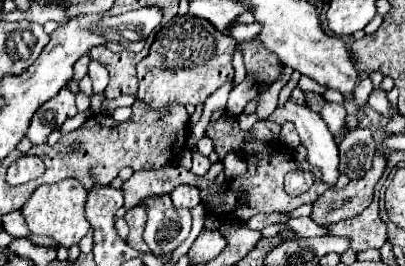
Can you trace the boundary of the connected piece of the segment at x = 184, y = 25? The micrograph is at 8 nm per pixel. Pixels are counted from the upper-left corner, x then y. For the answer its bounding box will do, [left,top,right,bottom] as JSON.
[136,16,236,112]

